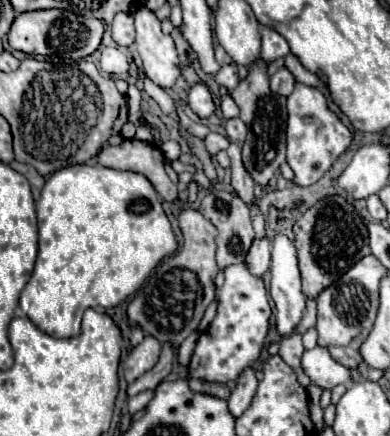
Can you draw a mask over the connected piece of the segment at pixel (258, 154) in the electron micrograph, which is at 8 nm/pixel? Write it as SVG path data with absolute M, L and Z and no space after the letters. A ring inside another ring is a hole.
M256 59L248 67L248 75L230 93L240 107L240 117L248 127L248 137L242 145L242 161L258 185L268 185L278 167L286 161L286 99L270 89L268 63Z

